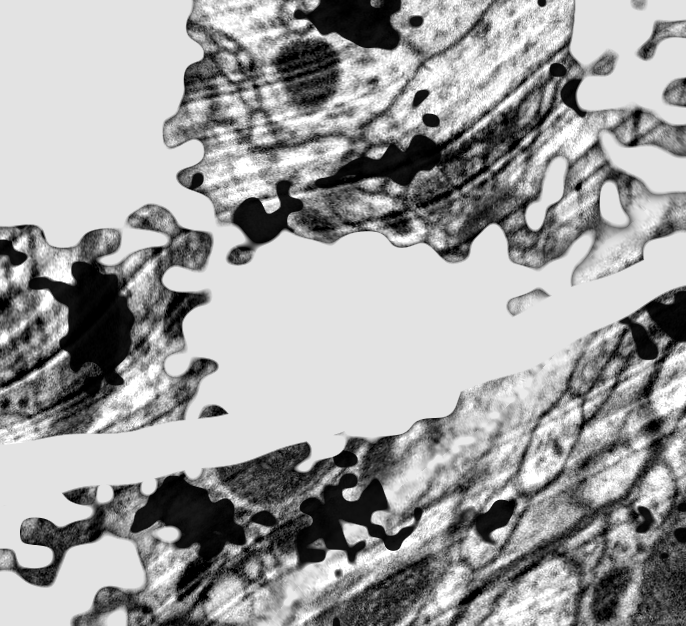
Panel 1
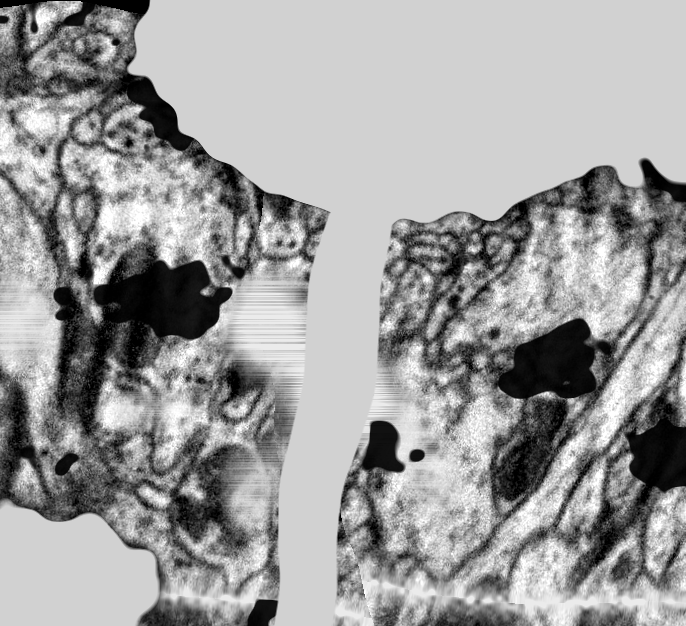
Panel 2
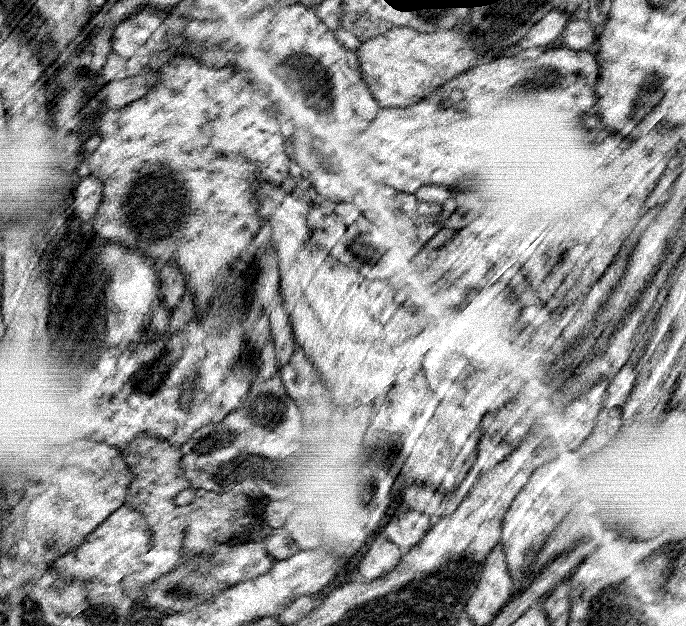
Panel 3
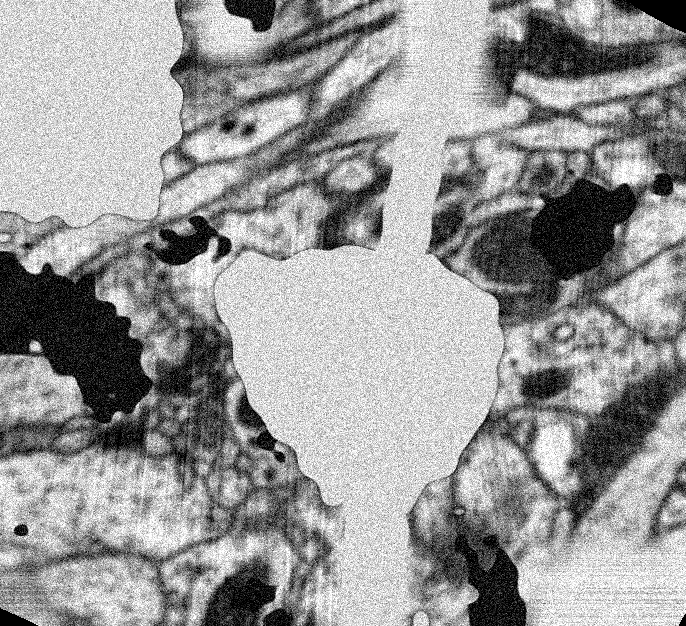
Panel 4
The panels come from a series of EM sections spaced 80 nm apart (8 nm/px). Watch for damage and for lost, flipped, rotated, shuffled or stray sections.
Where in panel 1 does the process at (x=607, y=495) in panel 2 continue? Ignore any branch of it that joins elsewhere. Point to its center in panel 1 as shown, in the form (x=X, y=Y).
(x=607, y=381)

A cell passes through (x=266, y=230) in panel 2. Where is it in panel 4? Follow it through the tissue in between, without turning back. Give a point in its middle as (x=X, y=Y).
(x=223, y=602)

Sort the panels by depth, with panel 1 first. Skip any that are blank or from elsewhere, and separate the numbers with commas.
1, 4, 3, 2

